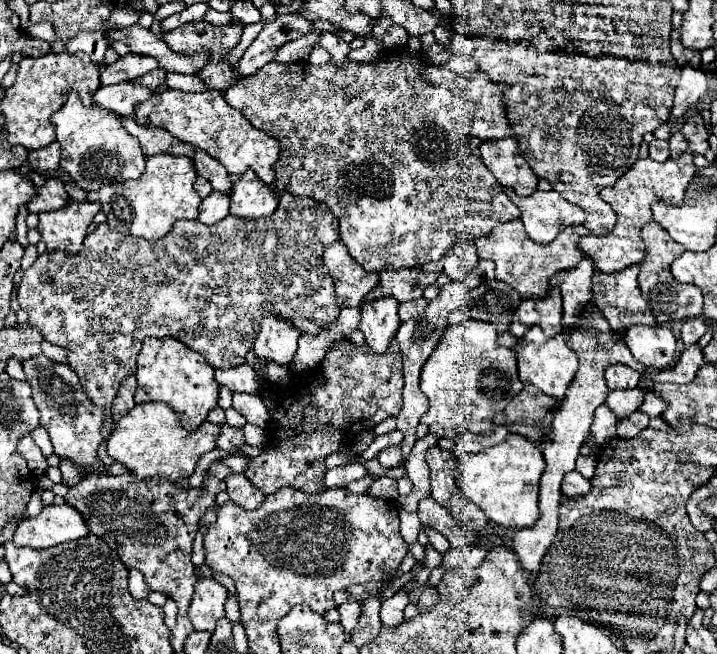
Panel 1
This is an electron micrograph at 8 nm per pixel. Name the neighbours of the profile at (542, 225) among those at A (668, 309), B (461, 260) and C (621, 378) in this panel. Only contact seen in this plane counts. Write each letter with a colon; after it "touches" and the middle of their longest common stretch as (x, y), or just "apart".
A: apart
B: apart
C: apart

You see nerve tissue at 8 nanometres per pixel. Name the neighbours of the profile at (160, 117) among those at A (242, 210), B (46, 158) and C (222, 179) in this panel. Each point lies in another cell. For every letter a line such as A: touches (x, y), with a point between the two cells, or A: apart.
A: touches (256, 176)
B: apart
C: touches (214, 158)

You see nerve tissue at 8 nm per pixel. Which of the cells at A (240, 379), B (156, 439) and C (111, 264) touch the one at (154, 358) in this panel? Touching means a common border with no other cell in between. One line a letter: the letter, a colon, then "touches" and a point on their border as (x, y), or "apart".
A: touches (214, 378)
B: touches (176, 414)
C: touches (176, 340)

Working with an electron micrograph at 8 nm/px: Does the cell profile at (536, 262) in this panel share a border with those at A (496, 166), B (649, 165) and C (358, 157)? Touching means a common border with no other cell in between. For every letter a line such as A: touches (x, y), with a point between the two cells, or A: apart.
A: apart
B: touches (580, 247)
C: touches (494, 227)

